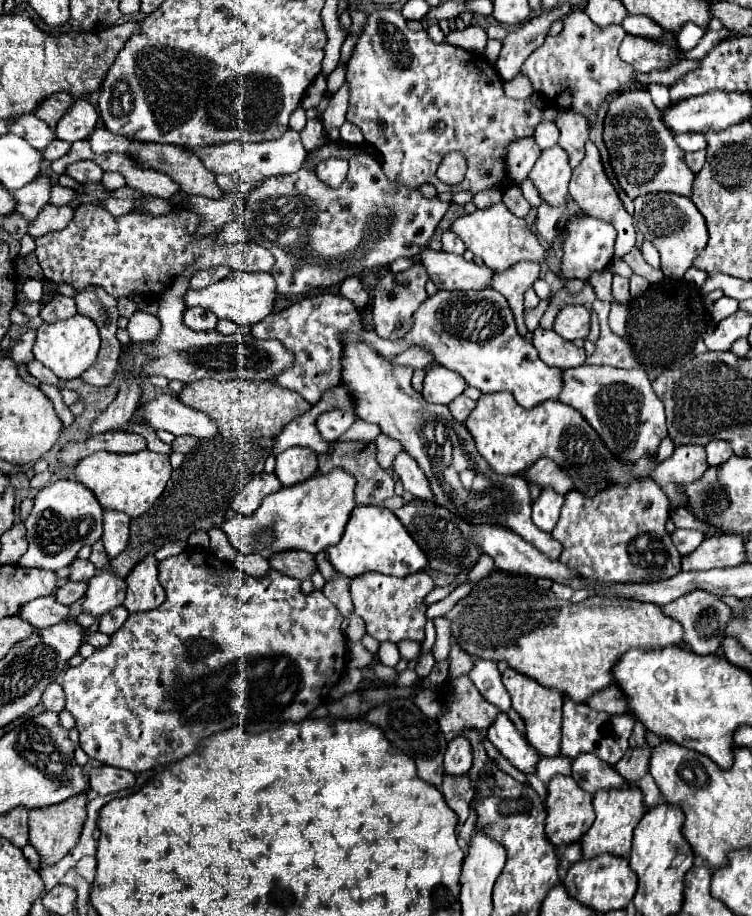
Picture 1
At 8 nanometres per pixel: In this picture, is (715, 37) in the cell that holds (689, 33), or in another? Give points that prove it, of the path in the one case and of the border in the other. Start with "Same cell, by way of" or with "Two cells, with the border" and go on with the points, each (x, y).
Two cells, with the border (686, 53), (688, 50), (692, 50), (692, 48), (695, 48), (698, 45), (702, 37), (705, 35), (705, 31)

